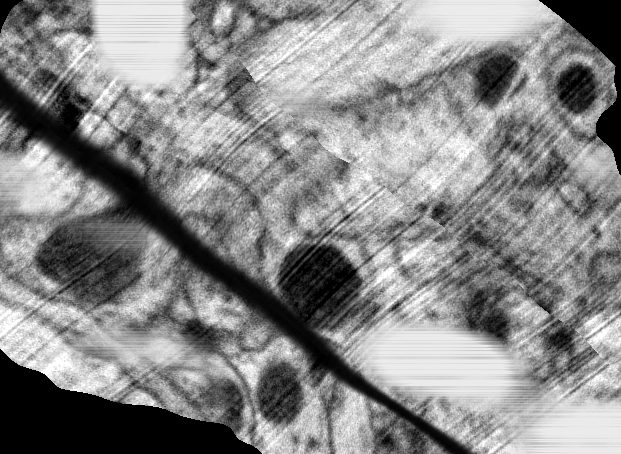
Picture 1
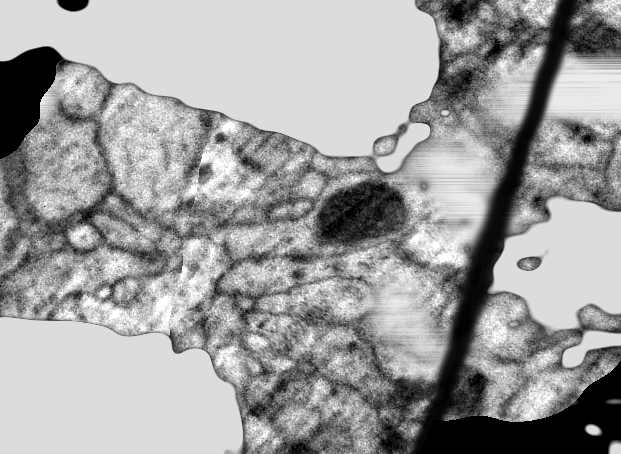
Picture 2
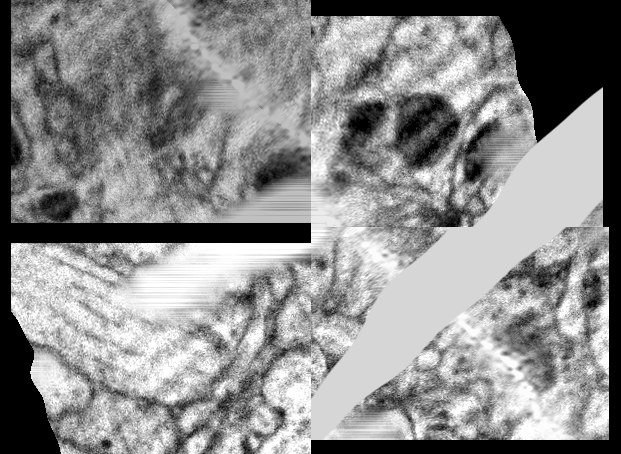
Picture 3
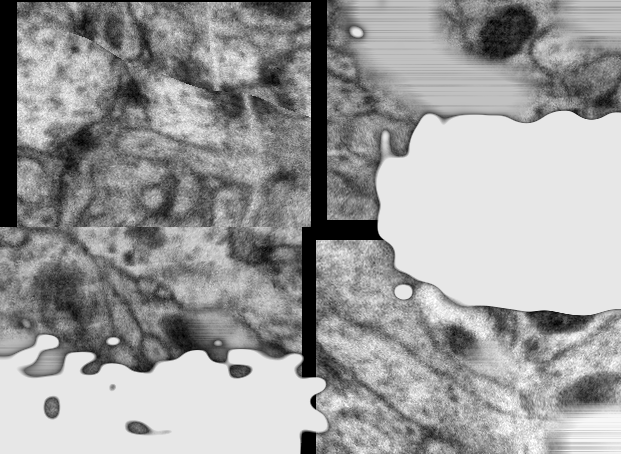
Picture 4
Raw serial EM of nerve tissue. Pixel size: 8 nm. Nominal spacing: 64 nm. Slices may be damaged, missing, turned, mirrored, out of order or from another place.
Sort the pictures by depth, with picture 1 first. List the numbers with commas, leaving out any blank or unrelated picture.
1, 3, 2, 4

